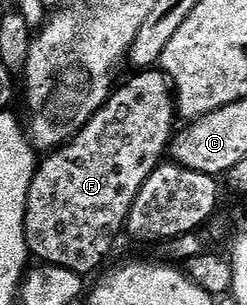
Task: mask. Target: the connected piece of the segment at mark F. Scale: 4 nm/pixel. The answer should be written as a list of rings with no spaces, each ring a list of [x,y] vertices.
[[[139,70],[134,75],[132,80],[127,80],[124,84],[122,81],[112,91],[101,110],[97,110],[95,117],[68,144],[54,149],[48,155],[51,157],[36,167],[25,210],[27,250],[34,259],[35,256],[39,259],[36,261],[47,266],[73,270],[84,278],[90,277],[90,272],[97,271],[106,262],[119,235],[124,235],[133,202],[137,194],[141,194],[141,186],[145,186],[147,179],[168,155],[176,131],[175,120],[177,121],[171,82],[162,70]]]

